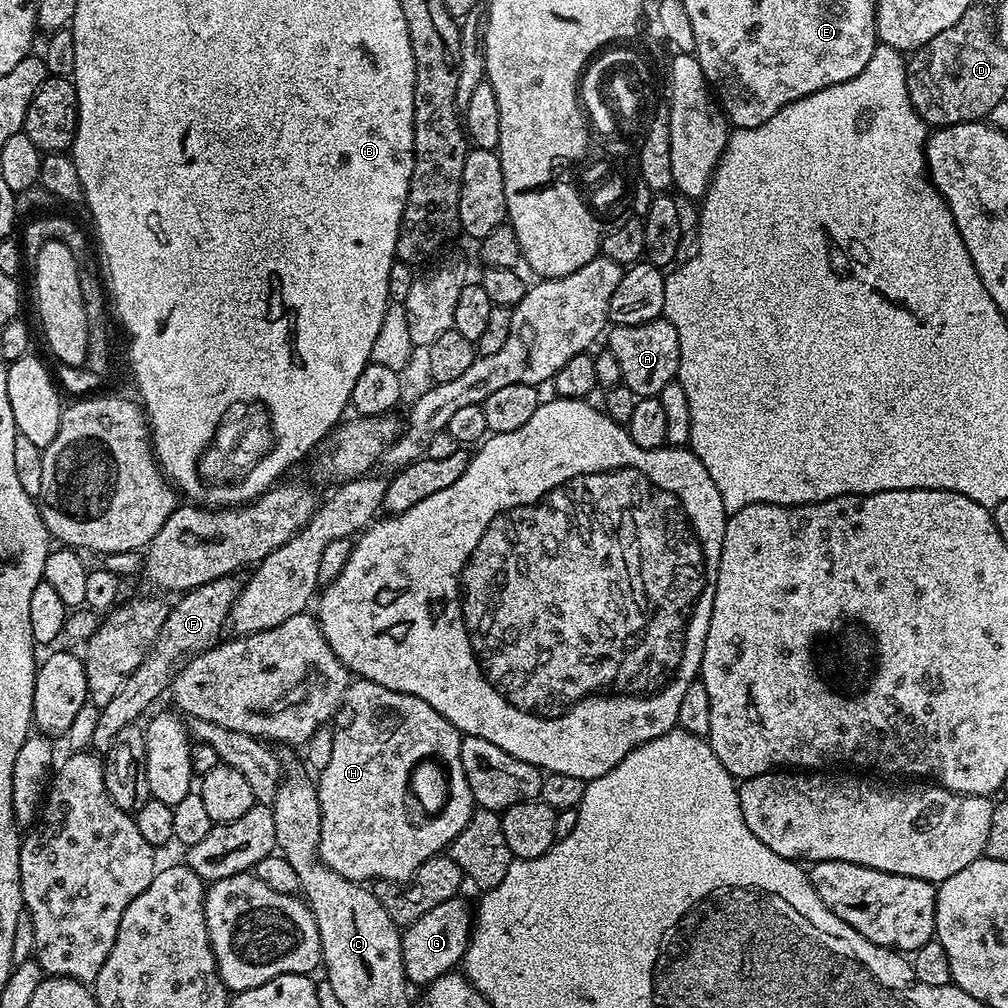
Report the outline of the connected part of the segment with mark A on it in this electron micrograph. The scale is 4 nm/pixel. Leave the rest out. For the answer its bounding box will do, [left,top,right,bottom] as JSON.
[607,318,680,398]

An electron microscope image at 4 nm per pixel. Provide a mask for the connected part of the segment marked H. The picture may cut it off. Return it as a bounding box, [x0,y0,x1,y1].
[318,679,474,882]

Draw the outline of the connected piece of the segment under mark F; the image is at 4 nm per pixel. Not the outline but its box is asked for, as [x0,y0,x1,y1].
[91,575,242,753]

